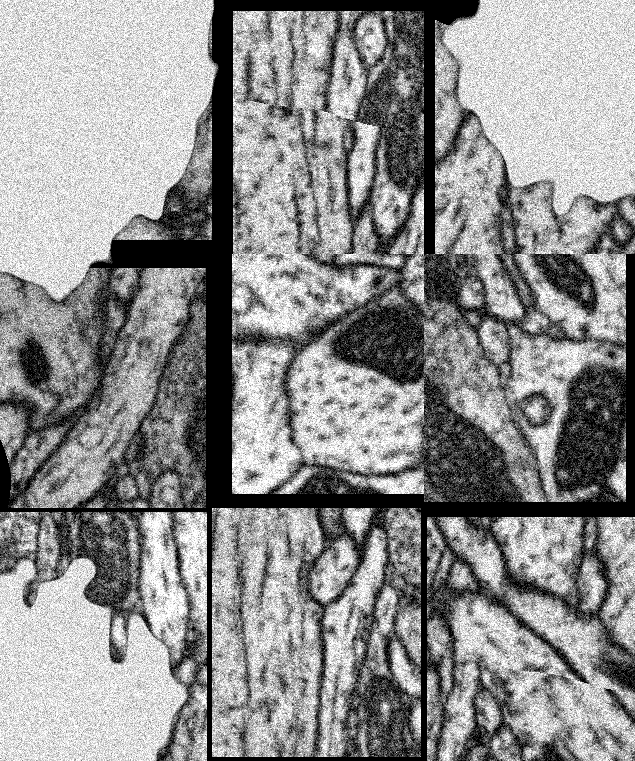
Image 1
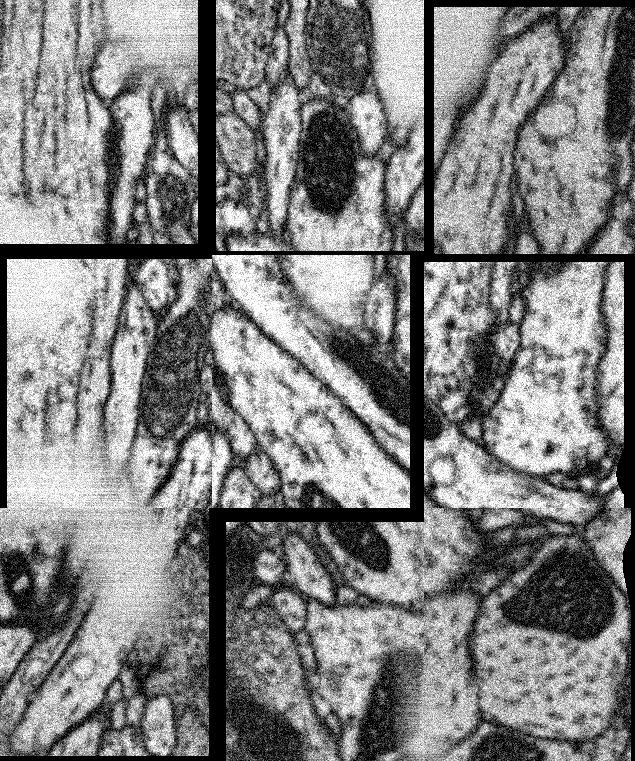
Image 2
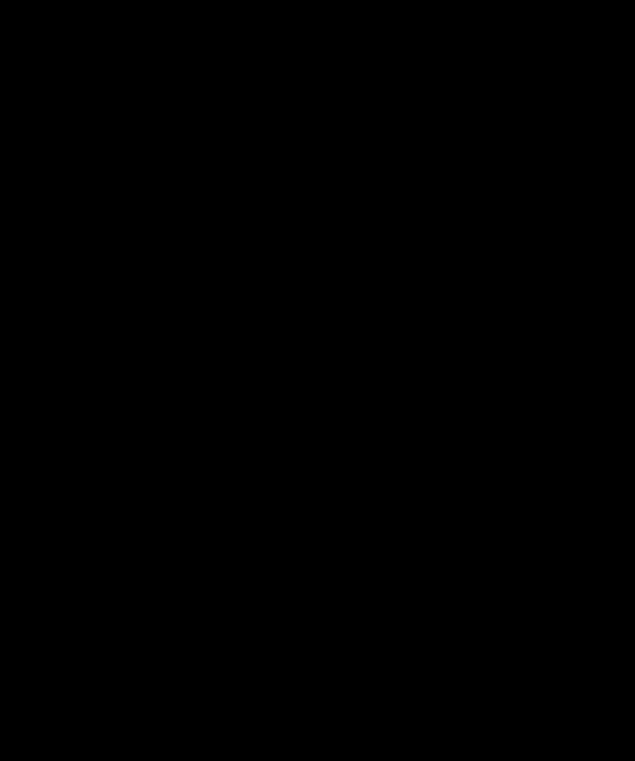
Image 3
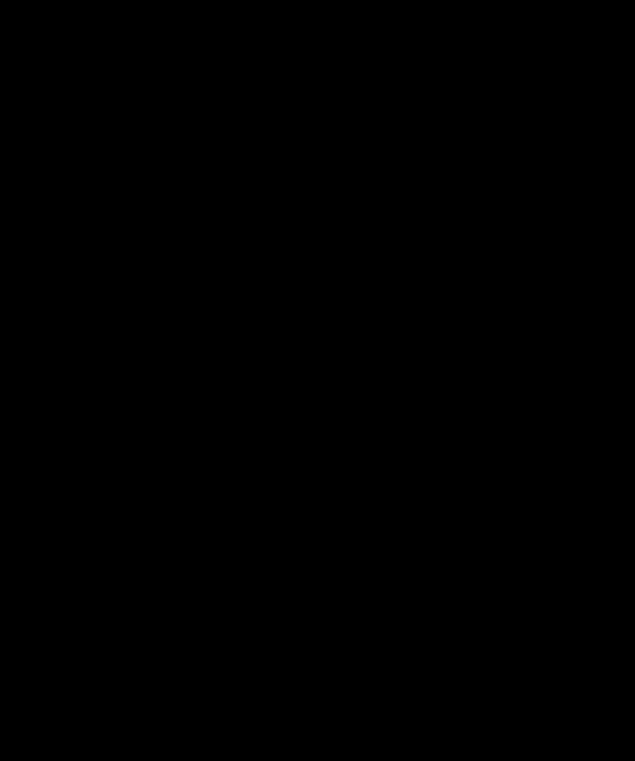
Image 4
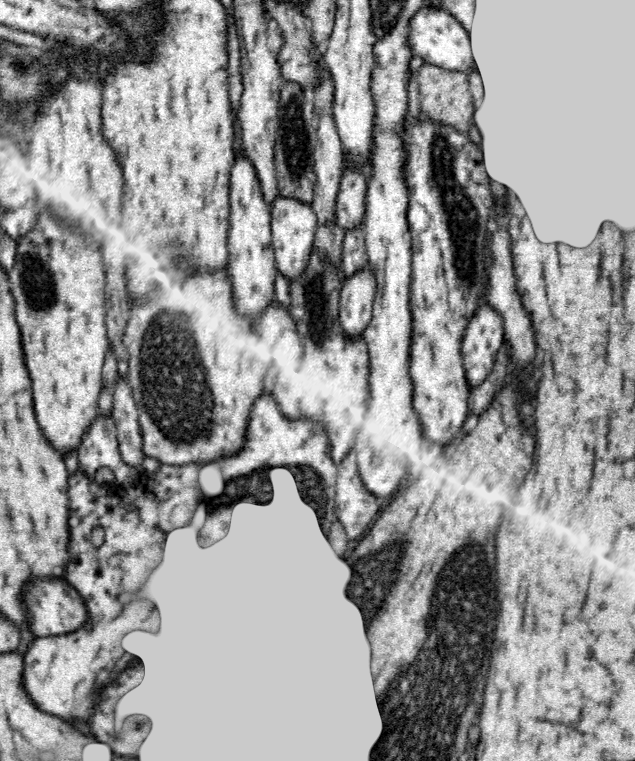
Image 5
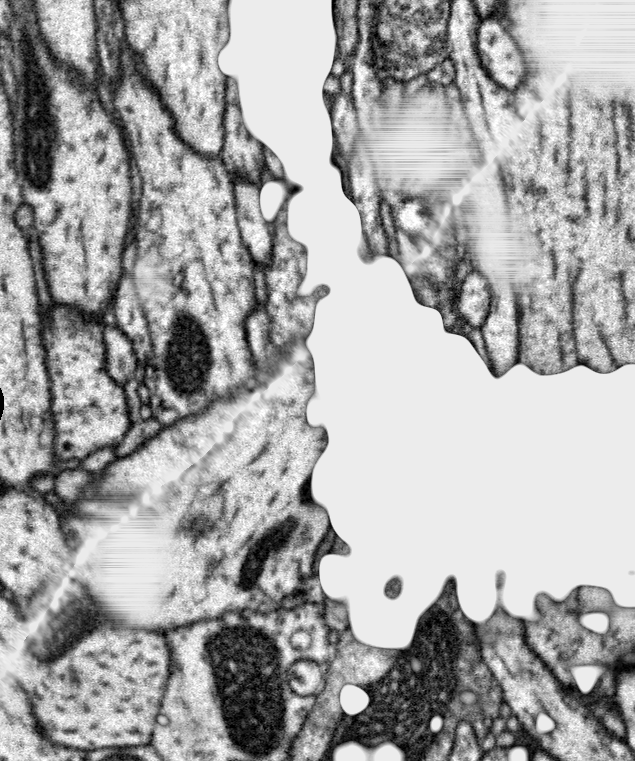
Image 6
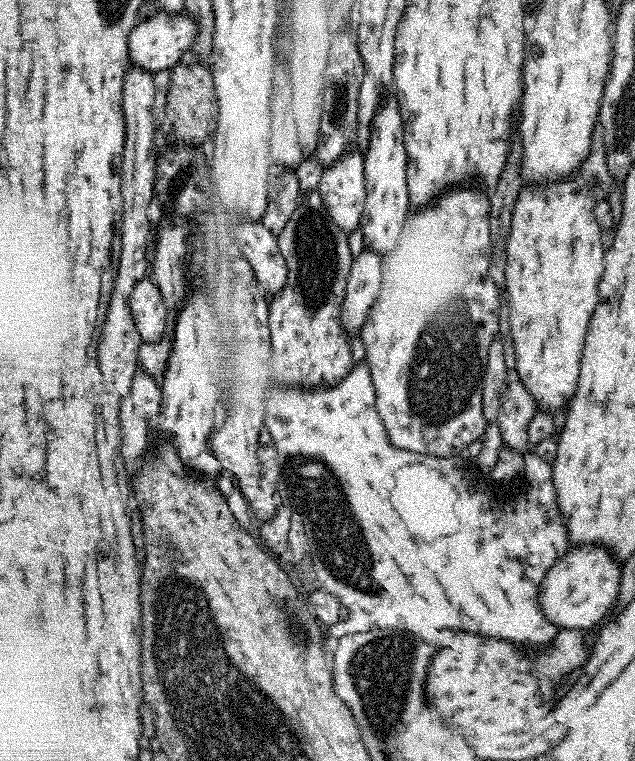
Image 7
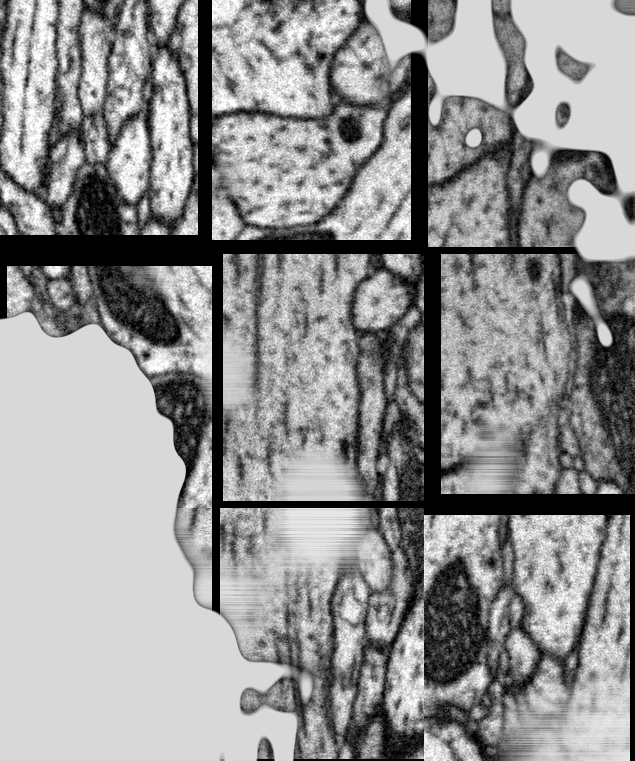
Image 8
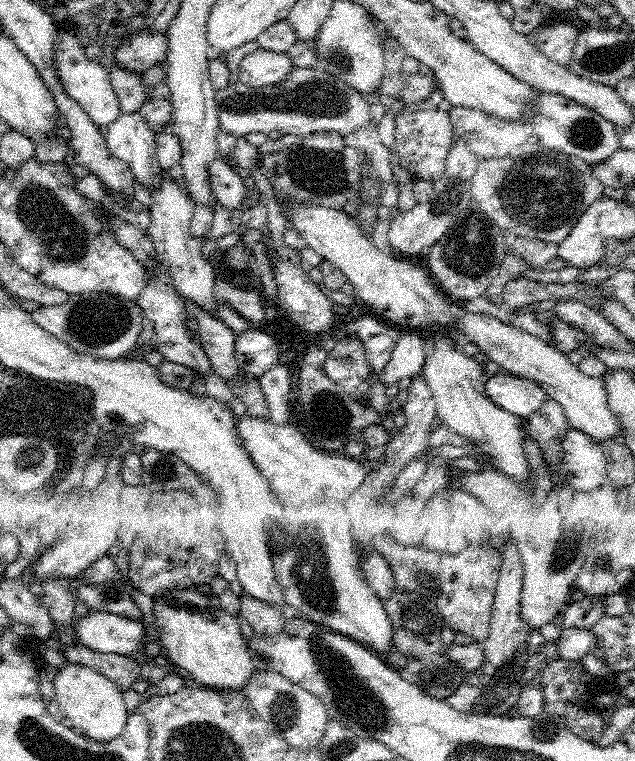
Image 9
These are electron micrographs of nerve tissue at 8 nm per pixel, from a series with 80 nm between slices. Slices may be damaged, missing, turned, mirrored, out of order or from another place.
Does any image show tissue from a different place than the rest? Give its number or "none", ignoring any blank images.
9

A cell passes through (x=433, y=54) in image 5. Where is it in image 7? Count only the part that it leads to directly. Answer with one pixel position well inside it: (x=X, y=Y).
(x=155, y=45)

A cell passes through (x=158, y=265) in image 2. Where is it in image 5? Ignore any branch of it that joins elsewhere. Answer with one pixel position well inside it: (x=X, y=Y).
(x=483, y=336)

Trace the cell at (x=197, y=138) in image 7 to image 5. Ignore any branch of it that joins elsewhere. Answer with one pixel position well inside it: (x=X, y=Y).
(x=445, y=97)

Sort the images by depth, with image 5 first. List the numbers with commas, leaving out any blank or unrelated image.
5, 7, 8, 6, 1, 2

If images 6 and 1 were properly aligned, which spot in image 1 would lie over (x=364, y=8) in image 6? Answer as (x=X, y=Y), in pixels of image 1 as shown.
(x=47, y=525)

